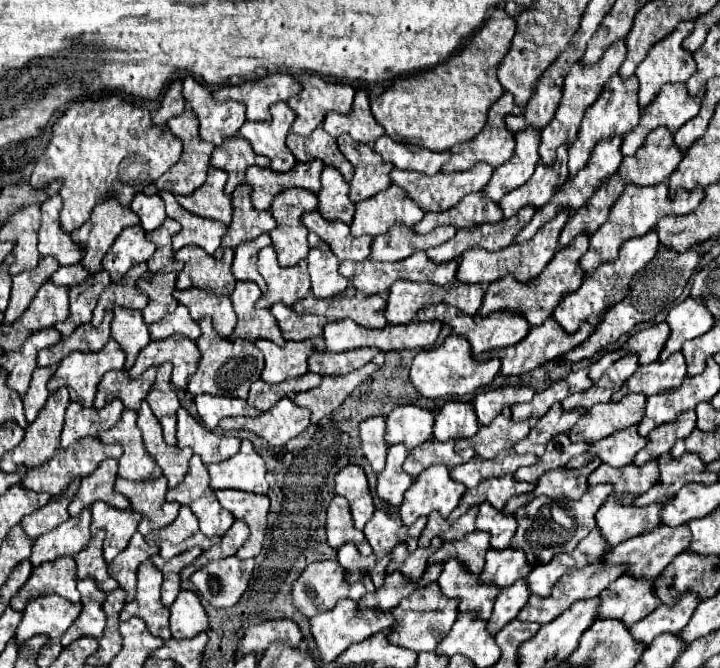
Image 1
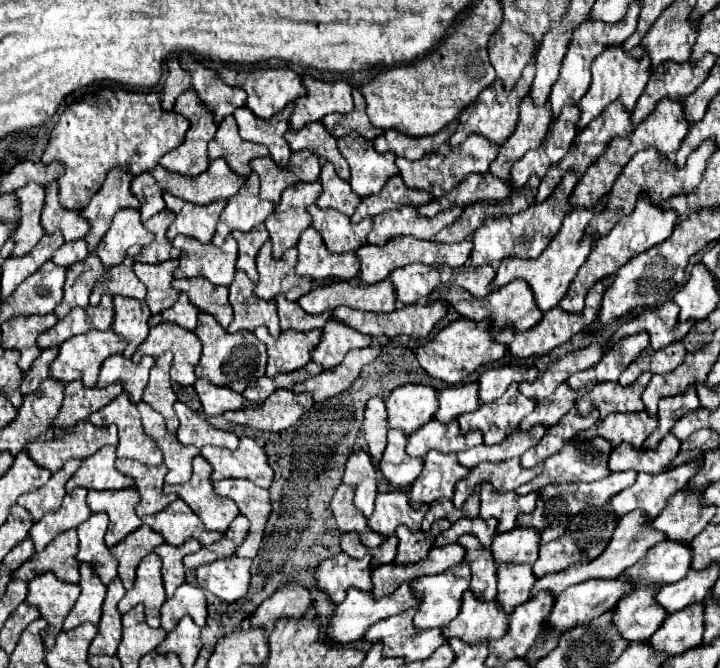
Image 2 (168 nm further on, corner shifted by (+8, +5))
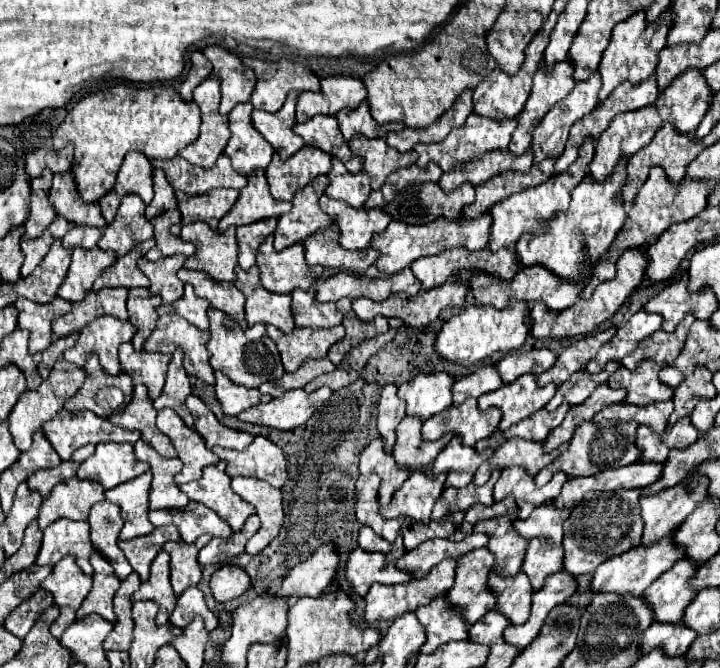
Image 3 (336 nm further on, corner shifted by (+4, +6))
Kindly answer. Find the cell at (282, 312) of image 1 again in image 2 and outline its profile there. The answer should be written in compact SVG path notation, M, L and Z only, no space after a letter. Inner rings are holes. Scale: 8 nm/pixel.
M276 295L276 305L278 305L278 315L280 315L280 327L284 329L294 329L294 331L312 331L312 329L322 329L324 323L328 321L330 313L320 313L320 315L308 315L306 311L300 309L298 303L286 301L284 295Z

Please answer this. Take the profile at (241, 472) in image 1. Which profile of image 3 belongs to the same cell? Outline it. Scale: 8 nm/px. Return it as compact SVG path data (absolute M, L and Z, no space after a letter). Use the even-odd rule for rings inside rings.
M256 436L254 442L242 452L216 446L214 454L228 464L226 472L232 478L250 476L250 478L266 480L274 488L282 488L288 478L284 452L272 440L268 440L264 436Z

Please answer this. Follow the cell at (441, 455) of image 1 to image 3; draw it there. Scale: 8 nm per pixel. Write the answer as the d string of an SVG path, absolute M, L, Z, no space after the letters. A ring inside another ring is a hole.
M472 398L460 406L450 406L448 410L428 418L422 426L422 436L424 440L432 442L448 432L454 432L456 436L462 436L464 446L474 446L478 440L496 432L500 418L502 414L498 408L480 410L478 400Z

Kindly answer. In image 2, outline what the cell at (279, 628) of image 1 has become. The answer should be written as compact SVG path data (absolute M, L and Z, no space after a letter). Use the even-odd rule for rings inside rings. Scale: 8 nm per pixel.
M282 587L268 597L252 615L250 625L268 629L278 619L300 619L310 607L310 593L302 587Z

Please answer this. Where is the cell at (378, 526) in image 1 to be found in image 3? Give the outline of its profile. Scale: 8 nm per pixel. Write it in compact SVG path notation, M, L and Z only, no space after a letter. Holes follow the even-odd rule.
M416 470L402 484L402 488L394 492L392 502L386 508L382 508L380 514L384 518L410 516L422 524L428 524L434 502L438 500L442 490L444 490L444 474L434 476Z

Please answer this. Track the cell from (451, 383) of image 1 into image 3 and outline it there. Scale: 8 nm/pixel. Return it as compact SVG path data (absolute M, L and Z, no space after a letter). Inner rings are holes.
M520 300L508 302L508 308L504 310L498 310L494 306L470 306L462 314L452 316L442 326L436 338L436 350L442 354L442 358L460 366L478 364L494 352L518 350L528 338L528 306L528 302Z

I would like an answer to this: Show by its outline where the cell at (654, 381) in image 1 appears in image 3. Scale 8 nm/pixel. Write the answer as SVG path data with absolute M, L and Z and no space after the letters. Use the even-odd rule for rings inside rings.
M686 314L686 318L680 322L680 326L676 326L676 330L672 334L664 332L664 330L656 330L656 334L650 334L648 338L644 338L642 342L638 342L636 350L632 350L632 354L628 354L622 364L628 370L634 370L638 366L640 360L652 358L656 362L666 362L672 364L676 360L676 356L680 354L680 350L684 348L684 340L688 334L690 324L694 322L694 314Z

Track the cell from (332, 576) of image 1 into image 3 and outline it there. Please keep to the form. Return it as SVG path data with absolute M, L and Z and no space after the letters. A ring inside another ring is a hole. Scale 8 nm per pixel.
M352 550L348 564L346 564L346 578L352 582L354 592L364 596L368 594L370 586L380 584L404 584L412 580L412 574L402 572L396 568L394 562L386 564L384 554L380 552L366 552L366 550Z

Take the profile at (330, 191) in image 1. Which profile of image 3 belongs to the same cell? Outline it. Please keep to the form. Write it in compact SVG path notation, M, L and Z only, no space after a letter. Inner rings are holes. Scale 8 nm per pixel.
M332 158L332 172L330 176L330 186L326 188L326 194L334 200L344 200L346 204L354 208L362 208L368 194L370 194L370 178L368 174L362 172L348 172L344 164L338 158Z

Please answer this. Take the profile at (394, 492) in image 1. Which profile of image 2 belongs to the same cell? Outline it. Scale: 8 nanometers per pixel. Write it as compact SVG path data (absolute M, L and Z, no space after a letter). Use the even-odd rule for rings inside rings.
M398 429L388 431L388 445L378 463L384 479L398 491L406 491L408 485L420 475L422 459L408 457L406 451L406 435Z

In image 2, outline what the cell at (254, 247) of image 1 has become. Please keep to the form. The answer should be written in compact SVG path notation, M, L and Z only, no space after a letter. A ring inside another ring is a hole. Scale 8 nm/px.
M264 225L260 227L254 227L252 231L248 233L242 233L242 231L234 231L232 233L234 239L238 241L238 259L236 259L236 269L240 271L246 271L248 277L252 281L258 281L258 271L256 271L256 255L262 247L262 243L268 241L268 231Z

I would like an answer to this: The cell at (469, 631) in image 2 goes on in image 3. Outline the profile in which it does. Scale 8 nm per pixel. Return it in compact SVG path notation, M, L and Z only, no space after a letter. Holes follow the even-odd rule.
M524 572L516 576L500 576L490 574L490 588L498 594L496 610L500 610L512 624L524 624L530 614L530 598L532 598L532 584Z

